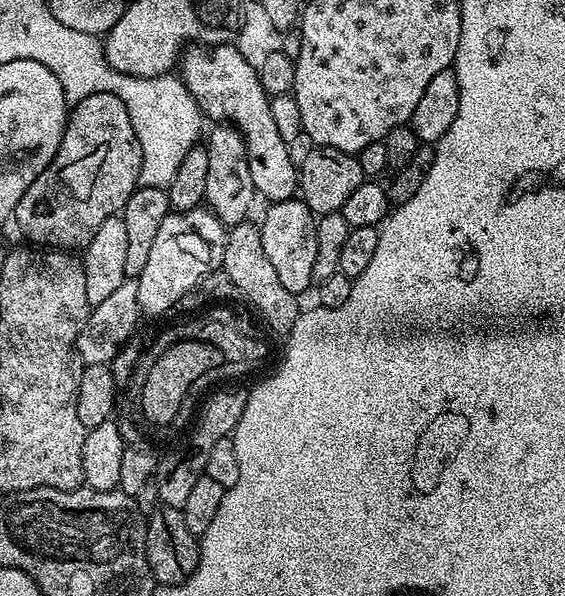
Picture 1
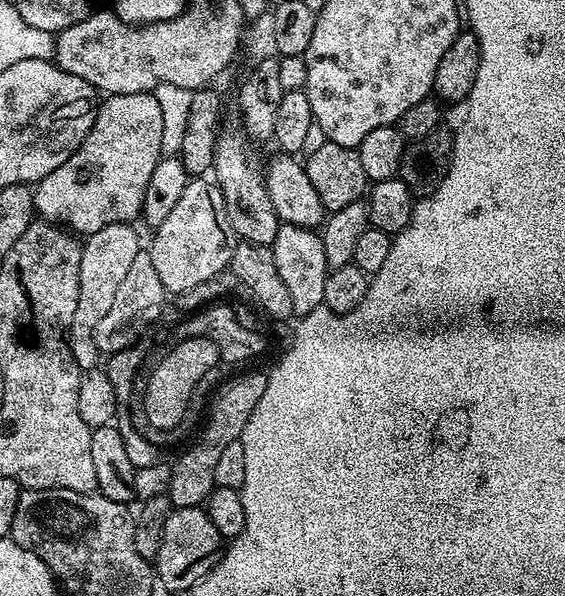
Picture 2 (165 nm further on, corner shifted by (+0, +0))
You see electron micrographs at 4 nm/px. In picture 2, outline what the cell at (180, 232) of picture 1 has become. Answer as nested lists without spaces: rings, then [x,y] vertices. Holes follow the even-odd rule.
[[[208,178],[189,179],[186,190],[182,190],[182,198],[178,198],[174,210],[170,210],[166,222],[162,222],[162,226],[158,226],[151,235],[154,270],[168,294],[188,291],[227,269],[238,243],[226,214],[220,185]]]

